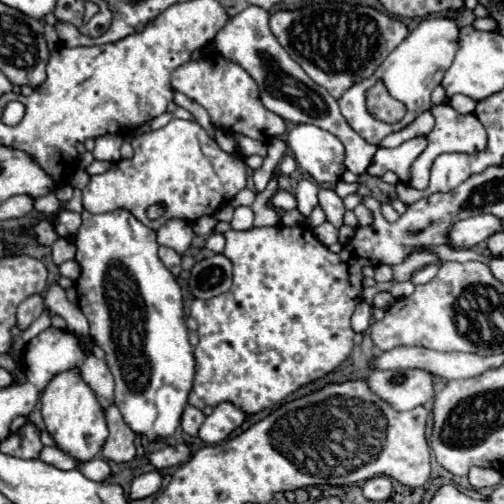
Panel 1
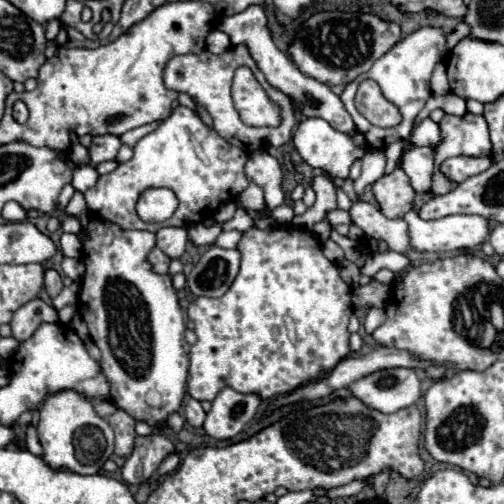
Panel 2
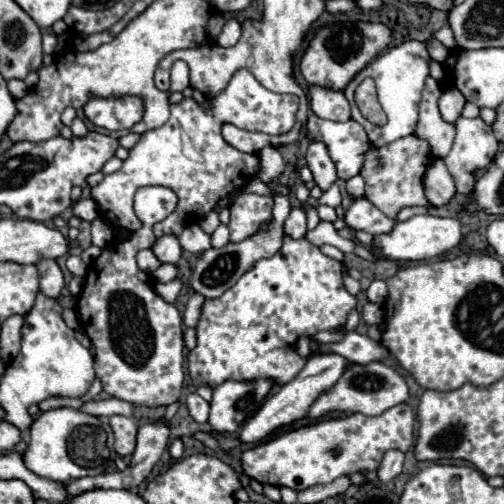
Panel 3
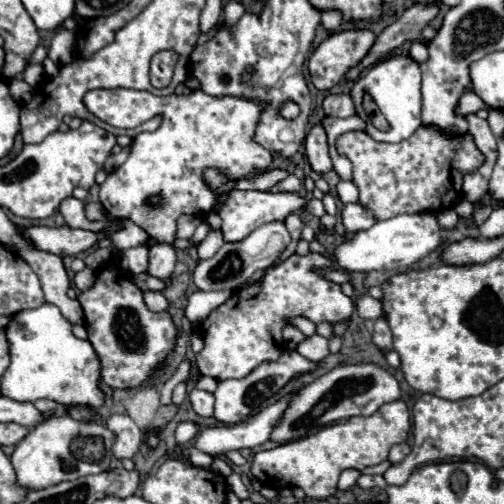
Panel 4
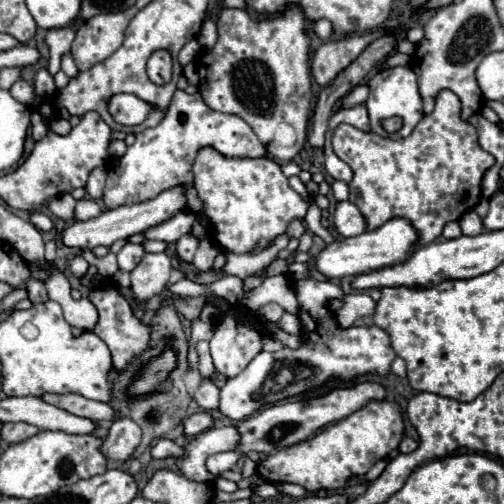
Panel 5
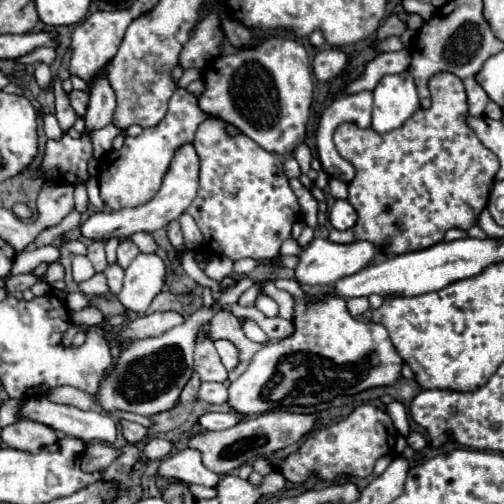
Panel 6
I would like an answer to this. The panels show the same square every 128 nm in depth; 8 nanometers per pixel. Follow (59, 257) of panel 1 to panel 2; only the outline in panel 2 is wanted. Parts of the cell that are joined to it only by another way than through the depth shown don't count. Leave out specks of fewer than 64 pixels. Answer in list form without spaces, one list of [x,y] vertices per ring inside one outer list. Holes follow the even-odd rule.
[[[62,234],[60,246],[62,246],[64,256],[72,256],[72,258],[82,256],[82,242],[80,242],[78,234]]]

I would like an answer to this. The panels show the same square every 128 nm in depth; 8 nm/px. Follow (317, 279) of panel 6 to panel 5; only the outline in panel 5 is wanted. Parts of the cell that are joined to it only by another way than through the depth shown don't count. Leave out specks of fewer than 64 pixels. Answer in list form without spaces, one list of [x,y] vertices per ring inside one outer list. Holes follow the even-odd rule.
[[[394,218],[372,232],[364,232],[360,236],[344,238],[340,242],[328,244],[324,250],[318,252],[318,256],[314,260],[314,268],[330,280],[372,272],[372,270],[392,266],[396,262],[406,260],[416,244],[416,240],[418,240],[418,232],[412,228],[412,224],[404,218]]]

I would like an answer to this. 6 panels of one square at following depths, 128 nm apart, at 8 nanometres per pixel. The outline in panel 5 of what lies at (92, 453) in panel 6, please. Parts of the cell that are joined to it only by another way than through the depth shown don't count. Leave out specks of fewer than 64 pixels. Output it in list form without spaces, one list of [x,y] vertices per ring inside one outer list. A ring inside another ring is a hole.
[[[116,418],[112,428],[110,428],[108,438],[100,446],[100,452],[104,452],[104,456],[108,460],[124,462],[136,450],[136,446],[140,444],[140,438],[142,438],[142,430],[134,420]]]

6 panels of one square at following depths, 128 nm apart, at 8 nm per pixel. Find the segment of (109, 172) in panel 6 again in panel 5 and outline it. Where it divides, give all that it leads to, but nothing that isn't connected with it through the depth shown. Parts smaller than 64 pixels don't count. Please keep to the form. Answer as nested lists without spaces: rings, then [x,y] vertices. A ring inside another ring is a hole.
[[[176,90],[166,118],[156,128],[146,128],[136,134],[136,142],[128,146],[126,154],[114,158],[110,164],[108,180],[104,186],[104,204],[108,208],[118,208],[122,204],[136,204],[158,196],[162,190],[168,190],[176,184],[186,184],[190,188],[188,208],[196,214],[202,208],[198,194],[192,186],[192,160],[200,148],[214,146],[224,156],[248,156],[260,158],[266,156],[266,148],[258,142],[256,134],[250,126],[234,114],[222,114],[210,110],[200,94],[186,94],[184,90]]]

